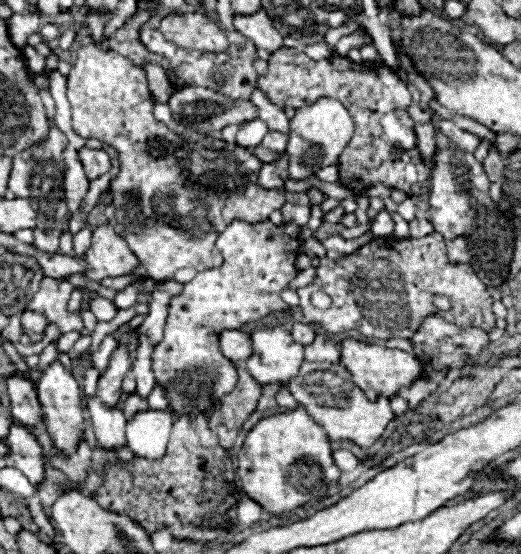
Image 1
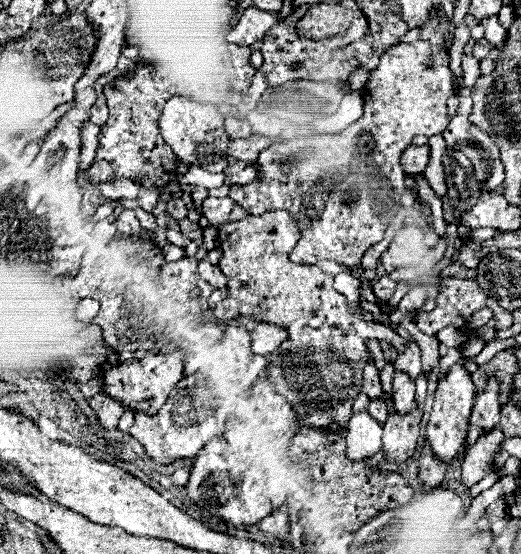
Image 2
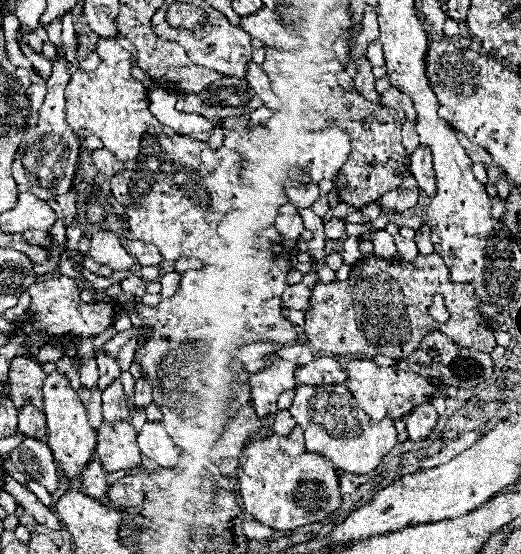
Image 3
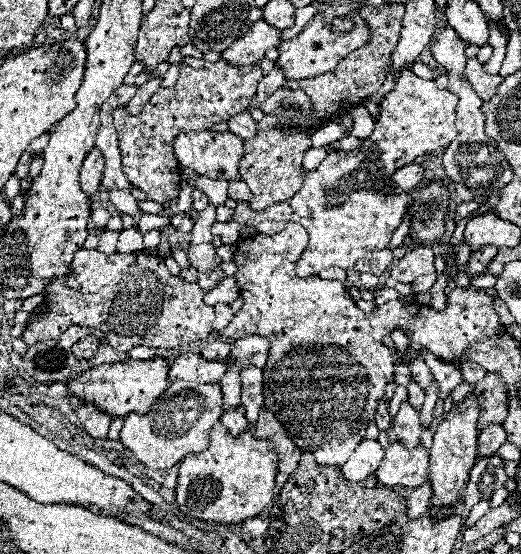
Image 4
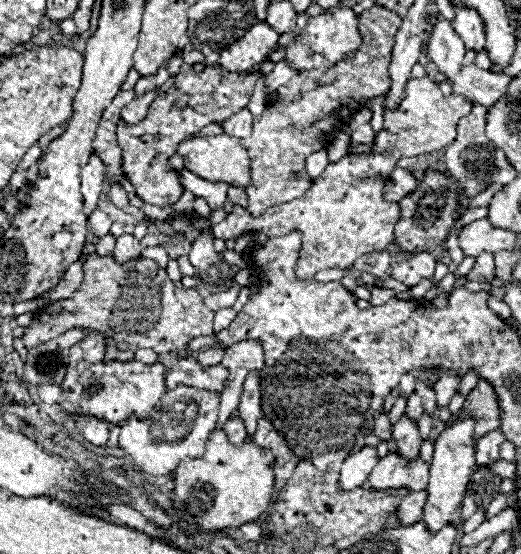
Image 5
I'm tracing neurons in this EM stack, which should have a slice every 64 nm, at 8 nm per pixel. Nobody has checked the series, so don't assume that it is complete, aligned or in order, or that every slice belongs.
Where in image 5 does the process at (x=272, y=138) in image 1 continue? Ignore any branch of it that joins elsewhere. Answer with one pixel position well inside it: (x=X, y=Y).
(x=239, y=126)

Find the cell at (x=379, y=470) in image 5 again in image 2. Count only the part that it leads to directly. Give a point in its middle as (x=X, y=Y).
(x=403, y=430)

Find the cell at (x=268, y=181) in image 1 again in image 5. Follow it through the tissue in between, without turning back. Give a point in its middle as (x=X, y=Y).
(x=238, y=195)

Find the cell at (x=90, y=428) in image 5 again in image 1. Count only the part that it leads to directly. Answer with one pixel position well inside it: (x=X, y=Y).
(x=418, y=392)

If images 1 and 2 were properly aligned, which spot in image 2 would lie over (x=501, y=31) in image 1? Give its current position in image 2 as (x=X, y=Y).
(x=12, y=24)

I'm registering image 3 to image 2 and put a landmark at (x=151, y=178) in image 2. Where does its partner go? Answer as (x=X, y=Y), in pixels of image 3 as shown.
(x=359, y=195)

